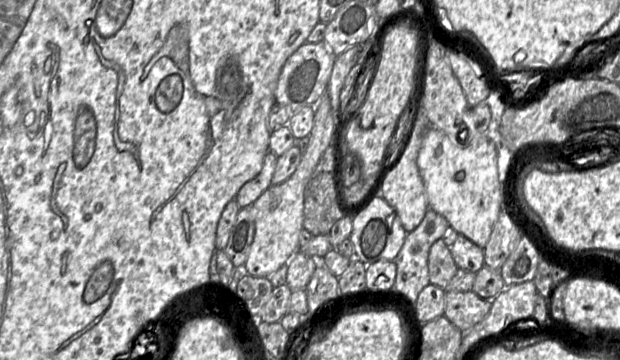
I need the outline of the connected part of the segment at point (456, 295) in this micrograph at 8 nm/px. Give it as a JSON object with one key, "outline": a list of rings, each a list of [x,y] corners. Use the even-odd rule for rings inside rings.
{"outline":[[[472,290],[446,292],[444,316],[462,332],[481,322],[491,309],[491,300],[479,297]]]}

